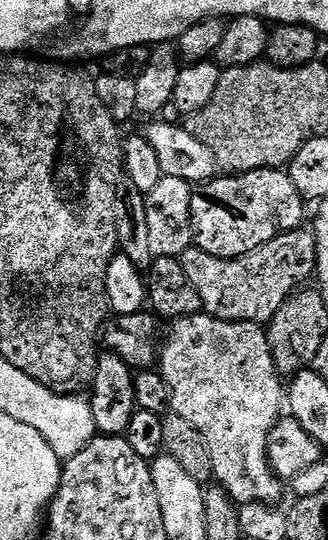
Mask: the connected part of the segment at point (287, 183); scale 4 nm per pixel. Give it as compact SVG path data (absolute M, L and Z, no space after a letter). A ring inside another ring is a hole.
M262 168L242 174L220 175L198 185L197 190L191 193L191 234L194 247L226 260L244 256L283 232L296 231L302 225L299 223L303 220L303 207L303 195L297 186L293 186L290 175L283 168Z

